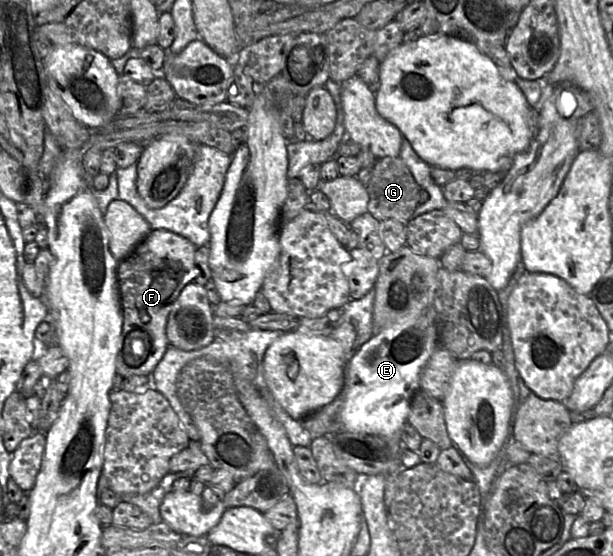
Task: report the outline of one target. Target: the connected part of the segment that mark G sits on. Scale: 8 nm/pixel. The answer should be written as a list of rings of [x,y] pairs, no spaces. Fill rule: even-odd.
[[[400,156],[378,158],[366,188],[369,194],[368,211],[378,221],[395,219],[404,224],[413,218],[413,213],[419,206],[422,189]]]

